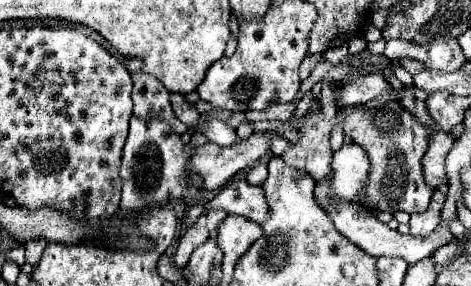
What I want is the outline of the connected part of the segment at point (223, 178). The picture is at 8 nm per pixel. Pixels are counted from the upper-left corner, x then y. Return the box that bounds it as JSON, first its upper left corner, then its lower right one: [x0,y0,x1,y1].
[189,132,271,190]

